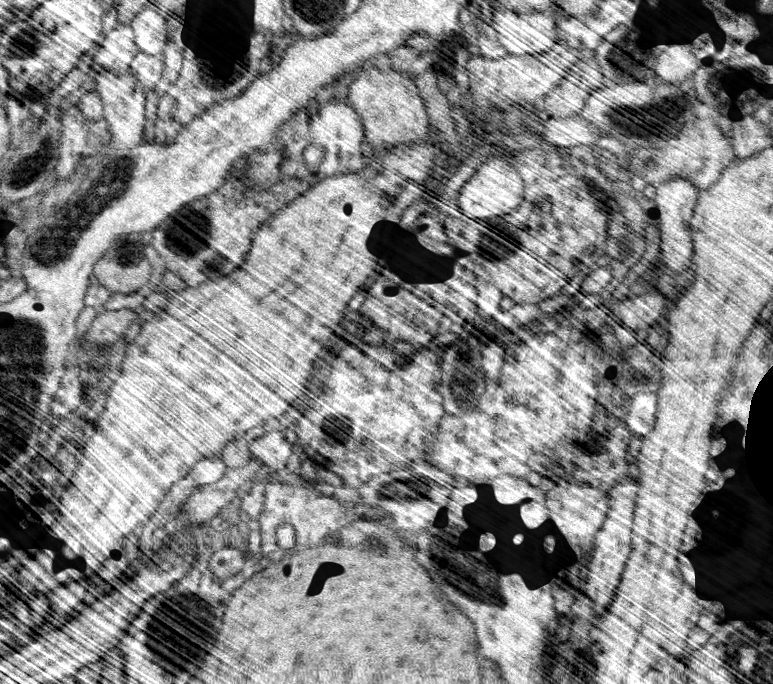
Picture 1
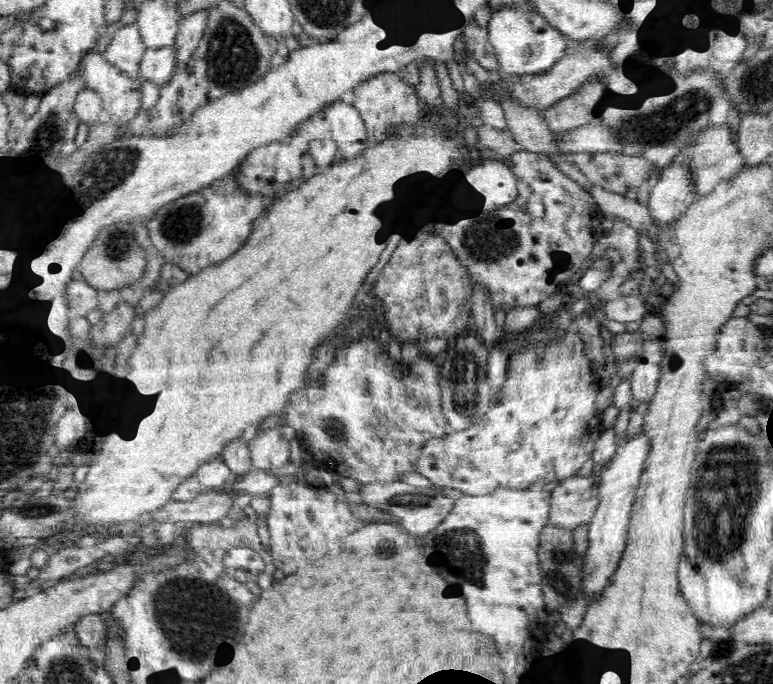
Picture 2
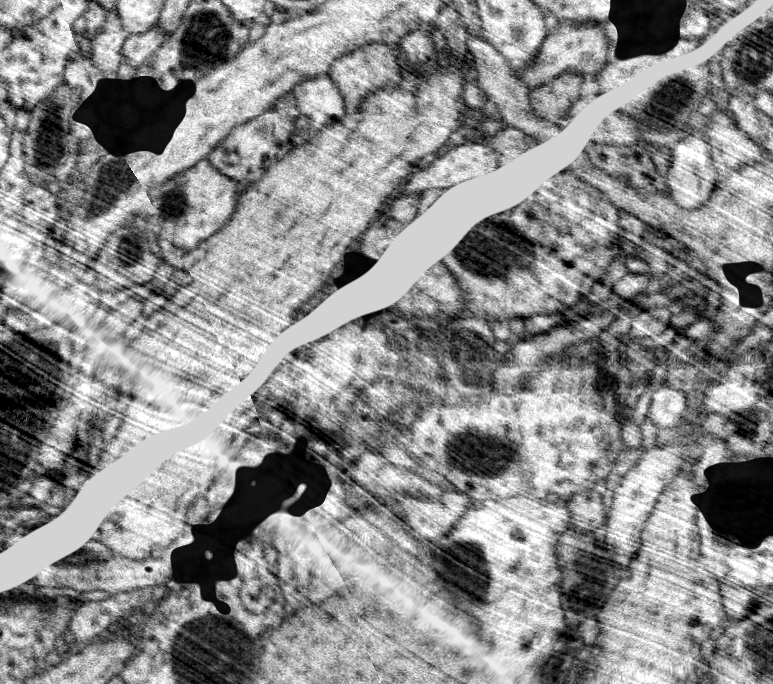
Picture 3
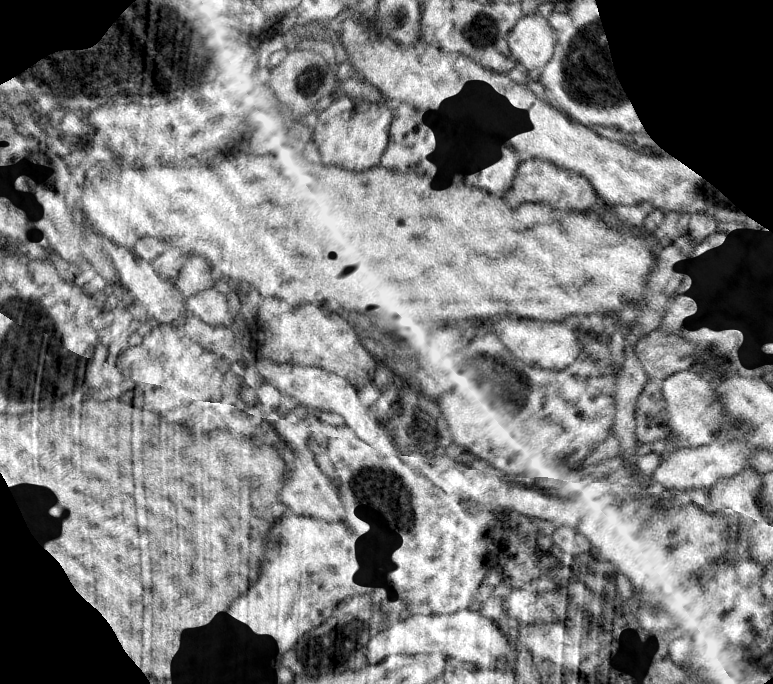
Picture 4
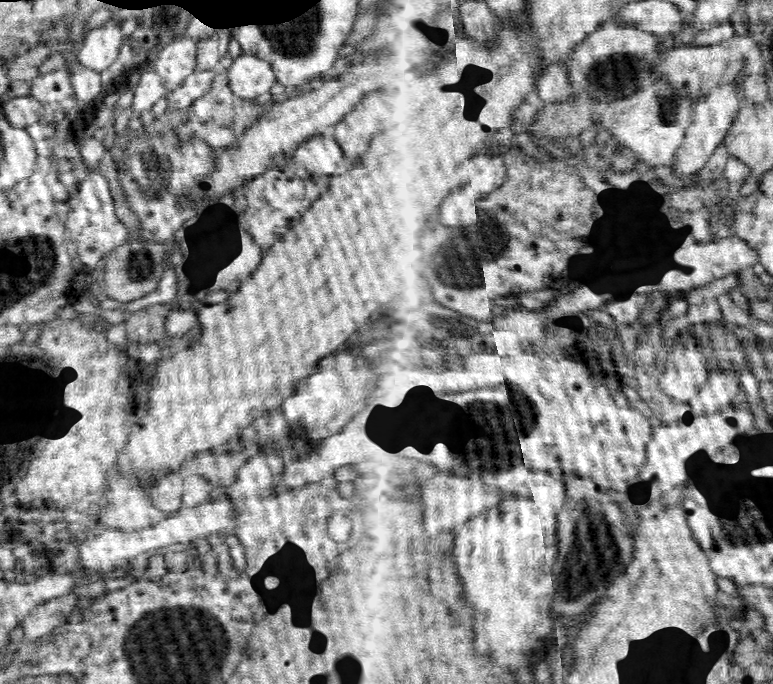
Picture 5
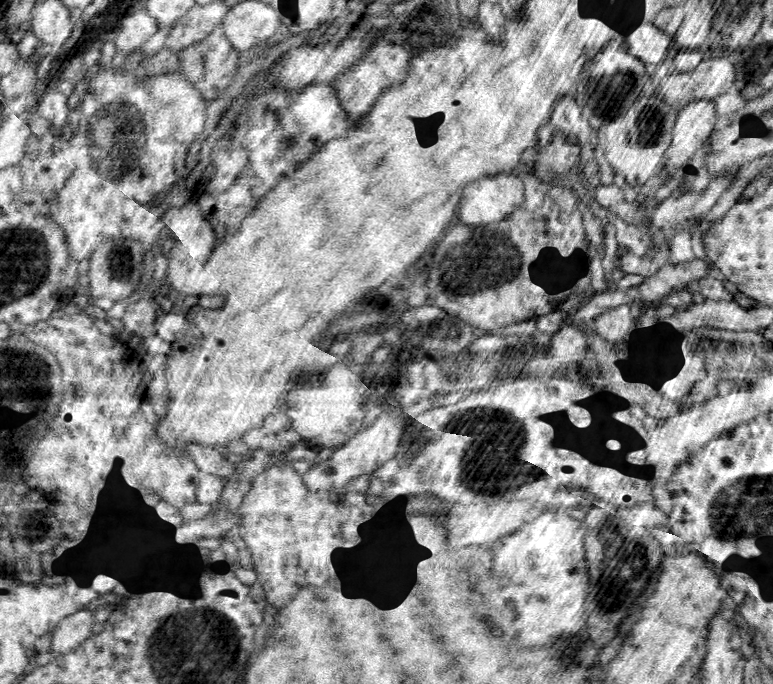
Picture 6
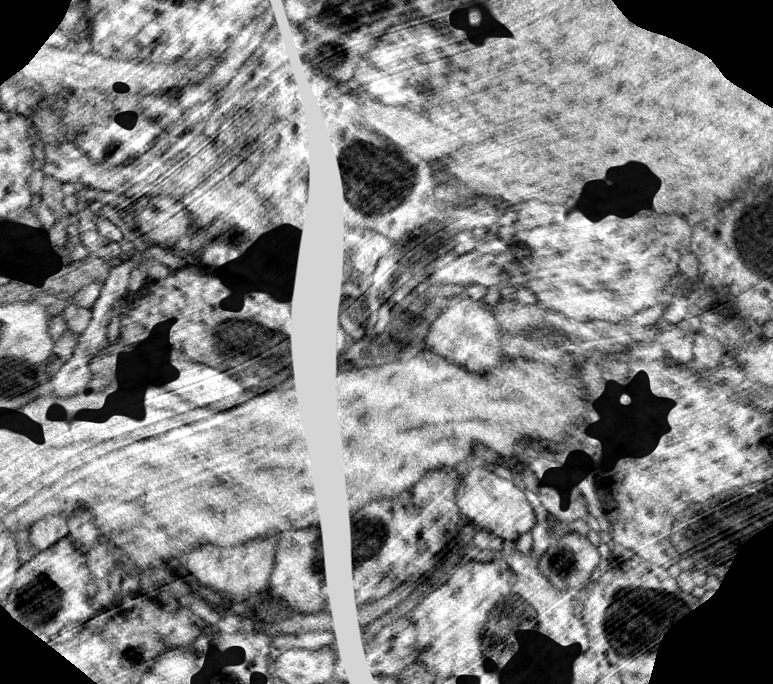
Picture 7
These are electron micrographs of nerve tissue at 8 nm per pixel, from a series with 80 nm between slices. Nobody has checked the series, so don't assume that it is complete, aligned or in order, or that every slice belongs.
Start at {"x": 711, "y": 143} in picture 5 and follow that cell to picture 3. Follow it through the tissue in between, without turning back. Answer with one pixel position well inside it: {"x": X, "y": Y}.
{"x": 694, "y": 172}

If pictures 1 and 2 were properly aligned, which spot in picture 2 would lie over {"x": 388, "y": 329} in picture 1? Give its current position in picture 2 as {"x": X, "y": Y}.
{"x": 391, "y": 320}

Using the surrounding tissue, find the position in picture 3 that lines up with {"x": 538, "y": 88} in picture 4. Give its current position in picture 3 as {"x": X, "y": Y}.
{"x": 281, "y": 20}

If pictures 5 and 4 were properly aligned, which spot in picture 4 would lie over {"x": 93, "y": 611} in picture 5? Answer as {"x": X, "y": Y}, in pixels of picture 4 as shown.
{"x": 12, "y": 253}

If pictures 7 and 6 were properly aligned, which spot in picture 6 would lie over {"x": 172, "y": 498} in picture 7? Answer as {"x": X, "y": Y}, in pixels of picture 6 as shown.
{"x": 445, "y": 89}

